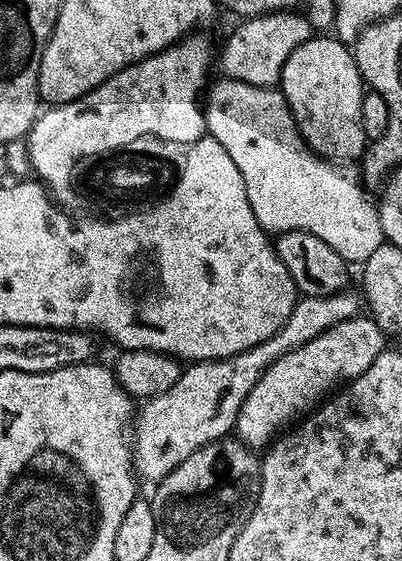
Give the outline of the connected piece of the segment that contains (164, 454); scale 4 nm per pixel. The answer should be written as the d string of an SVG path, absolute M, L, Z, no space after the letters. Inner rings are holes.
M345 288L338 294L331 294L322 298L301 297L290 312L288 322L278 332L274 332L274 336L270 336L270 340L229 358L191 363L181 373L178 384L174 384L174 388L170 388L170 392L162 392L162 396L149 398L141 405L144 406L141 410L139 407L134 418L134 437L132 440L132 464L135 473L143 481L145 478L149 484L161 482L169 472L178 468L178 464L182 464L182 460L186 460L186 456L198 452L206 444L229 437L235 431L238 412L242 408L246 396L250 396L250 388L254 388L254 384L258 384L258 380L266 372L266 368L270 364L274 364L274 360L278 360L286 352L314 340L314 336L326 332L328 328L334 328L334 324L342 324L342 320L357 317L362 310L362 298L357 291L356 294L352 288Z

